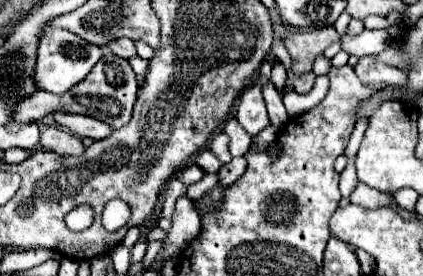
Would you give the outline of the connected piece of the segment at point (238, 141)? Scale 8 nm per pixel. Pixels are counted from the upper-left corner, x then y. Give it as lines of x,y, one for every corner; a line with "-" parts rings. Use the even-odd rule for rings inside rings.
228,119
224,125
226,135
230,137
230,155
232,157
240,157
246,155
246,151
250,149
252,137
248,137
248,133
244,133
244,129
238,125
236,119

